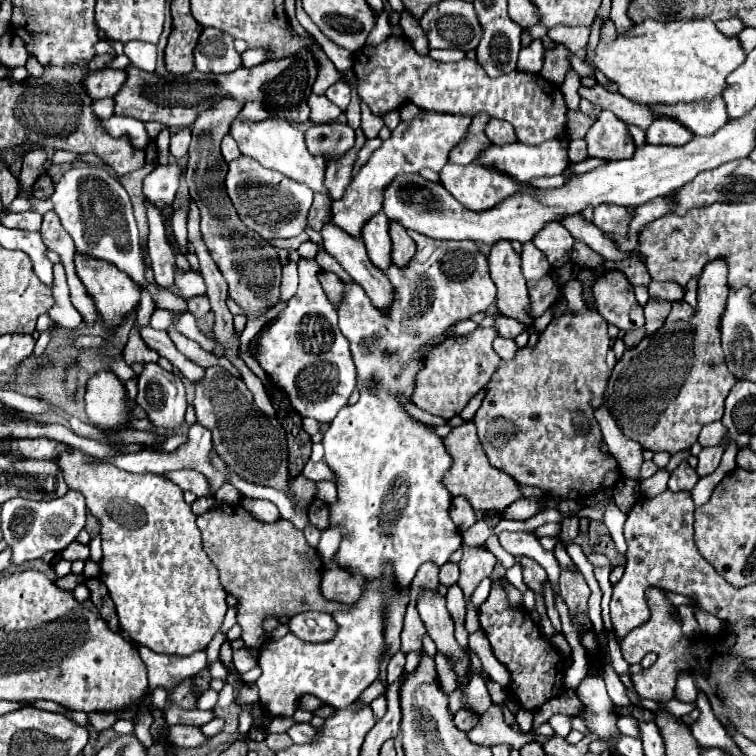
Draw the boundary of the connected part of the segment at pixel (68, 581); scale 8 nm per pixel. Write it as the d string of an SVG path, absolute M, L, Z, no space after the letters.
M68 574L66 577L57 578L55 584L62 590L73 592L78 584L84 584L86 577L84 575Z

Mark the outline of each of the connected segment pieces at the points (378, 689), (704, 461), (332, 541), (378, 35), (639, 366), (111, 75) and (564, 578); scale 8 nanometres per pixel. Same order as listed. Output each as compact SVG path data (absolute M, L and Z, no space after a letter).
M374 681L364 693L362 693L362 703L372 703L376 697L380 697L384 693L384 683L382 681Z
M720 445L716 447L704 447L698 455L698 465L696 465L696 473L698 477L706 477L710 473L714 473L714 469L720 465L724 449Z
M338 527L322 531L322 539L320 539L320 545L318 545L318 555L320 555L320 559L322 559L324 565L326 565L326 563L332 559L332 555L336 553L340 539L342 539L342 531L340 531Z
M382 12L376 21L374 29L369 33L366 45L376 46L385 41L391 35L389 14Z
M710 261L704 267L704 273L698 281L696 308L690 307L684 301L674 303L664 327L652 337L644 337L644 341L638 347L626 349L624 357L616 363L608 379L610 413L614 415L620 431L628 439L640 443L642 449L666 451L674 455L678 451L690 449L704 425L722 419L724 399L728 397L730 389L736 383L736 379L726 367L726 357L720 347L720 331L718 331L718 319L722 317L728 299L726 277L728 267L724 265L724 261Z
M98 69L82 77L82 85L92 99L114 97L124 83L124 69Z
M562 569L560 575L560 593L568 603L570 615L576 611L588 611L588 597L590 597L590 589L582 577L580 571L570 571L570 569Z

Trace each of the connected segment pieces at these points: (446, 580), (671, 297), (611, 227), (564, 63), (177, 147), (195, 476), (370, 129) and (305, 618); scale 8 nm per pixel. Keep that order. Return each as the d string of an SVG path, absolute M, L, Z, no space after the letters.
M446 563L440 567L440 585L450 587L458 583L458 565L456 563Z
M652 281L648 285L650 297L666 300L668 302L682 300L684 297L684 289L674 282L657 282Z
M598 205L594 209L594 225L602 229L604 233L614 233L614 237L624 237L628 223L634 215L634 211L628 215L628 207L618 205Z
M556 45L556 49L546 51L546 55L544 55L544 67L542 67L540 75L544 79L560 85L564 81L564 75L568 71L568 67L570 67L568 55L570 55L570 51L564 45Z
M182 129L180 133L172 135L172 139L170 139L170 153L176 159L180 159L180 157L184 157L188 153L188 145L190 145L190 131Z
M168 471L164 473L166 479L176 483L182 491L192 491L196 497L208 495L208 481L202 473L196 471Z
M361 101L361 129L363 130L367 139L375 138L378 136L379 131L385 125L382 117L374 115L370 108Z
M306 611L300 615L294 615L288 621L290 633L304 641L328 641L332 635L336 635L336 623L330 613L316 613L316 611Z

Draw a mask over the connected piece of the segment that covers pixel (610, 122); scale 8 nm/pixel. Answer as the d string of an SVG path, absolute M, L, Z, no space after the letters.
M610 111L600 113L600 117L588 129L584 141L588 159L598 157L604 161L618 161L632 157L632 153L636 151L632 137L626 129L626 123L622 123Z

